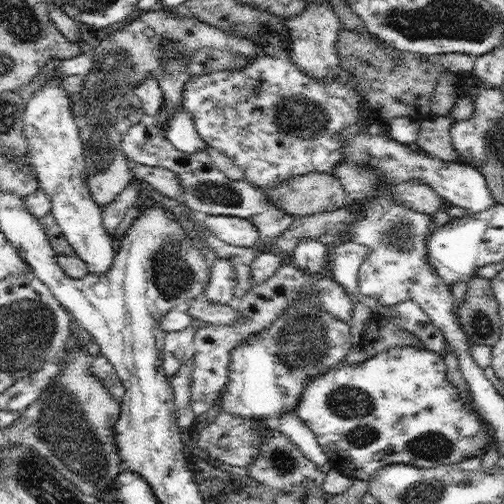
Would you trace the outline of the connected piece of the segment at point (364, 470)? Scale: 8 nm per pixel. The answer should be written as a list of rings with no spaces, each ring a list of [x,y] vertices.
[[[411,345],[388,349],[360,364],[342,361],[324,374],[310,377],[295,413],[316,435],[330,464],[334,467],[343,465],[352,479],[363,481],[379,468],[391,464],[411,464],[418,468],[458,464],[466,457],[482,457],[490,447],[499,448],[491,424],[487,424],[475,410],[471,393],[461,394],[449,381],[443,355]]]

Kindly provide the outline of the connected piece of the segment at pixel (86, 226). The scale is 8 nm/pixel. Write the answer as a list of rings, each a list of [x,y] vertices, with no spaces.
[[[55,76],[29,101],[23,110],[22,134],[28,141],[28,159],[38,179],[38,188],[51,200],[54,215],[66,242],[86,264],[90,274],[106,274],[114,263],[116,244],[104,228],[102,207],[93,199],[87,183],[80,122],[71,111],[70,99],[61,88],[64,76]]]

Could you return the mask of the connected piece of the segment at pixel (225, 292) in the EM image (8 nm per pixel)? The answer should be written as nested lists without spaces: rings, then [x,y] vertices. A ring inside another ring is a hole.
[[[218,259],[212,264],[211,274],[207,282],[205,295],[212,305],[227,305],[234,303],[234,288],[236,288],[236,269],[232,261]]]

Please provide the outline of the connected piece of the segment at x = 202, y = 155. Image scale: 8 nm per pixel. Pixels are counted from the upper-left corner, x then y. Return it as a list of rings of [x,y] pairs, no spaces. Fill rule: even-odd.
[[[135,124],[125,133],[121,142],[121,149],[130,162],[140,163],[148,166],[166,168],[175,172],[183,188],[183,199],[185,206],[194,212],[203,214],[222,214],[226,216],[238,216],[250,220],[258,228],[260,243],[258,252],[278,253],[274,247],[278,236],[290,227],[294,217],[287,215],[281,208],[271,203],[256,185],[249,180],[232,180],[227,177],[211,159],[207,151],[188,154],[179,151],[166,137],[165,131],[156,124]]]

